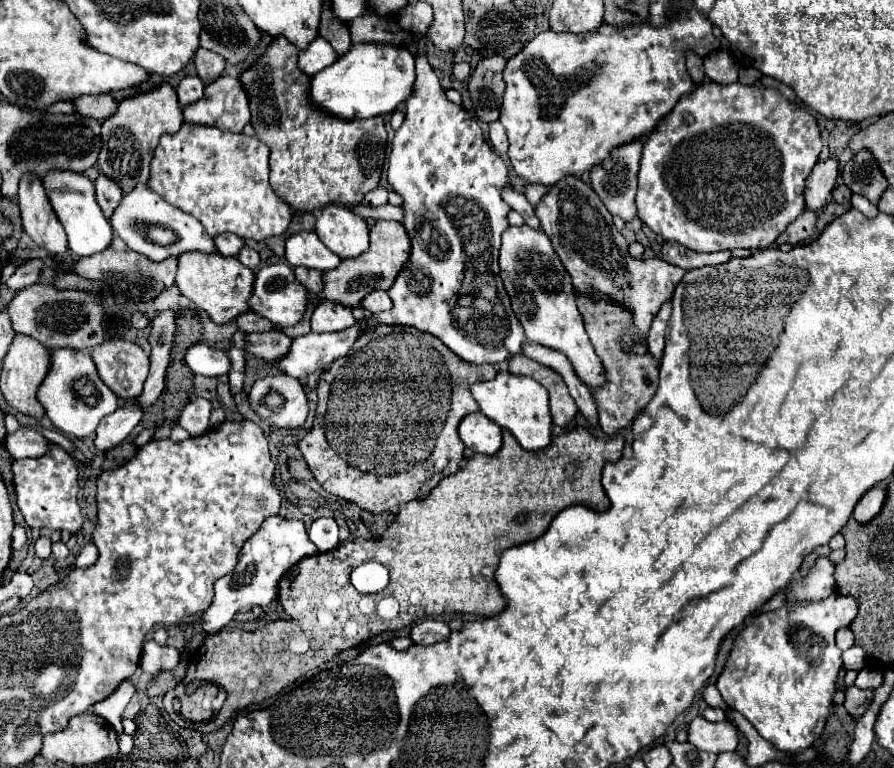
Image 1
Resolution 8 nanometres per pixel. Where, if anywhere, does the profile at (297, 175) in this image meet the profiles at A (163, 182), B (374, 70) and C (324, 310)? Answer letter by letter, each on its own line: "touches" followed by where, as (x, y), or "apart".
A: touches (269, 175)
B: touches (319, 106)
C: apart

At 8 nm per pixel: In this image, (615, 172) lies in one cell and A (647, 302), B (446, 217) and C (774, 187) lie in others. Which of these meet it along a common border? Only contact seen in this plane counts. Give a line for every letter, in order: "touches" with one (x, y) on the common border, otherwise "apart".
A: touches (600, 200)
B: apart
C: touches (637, 178)

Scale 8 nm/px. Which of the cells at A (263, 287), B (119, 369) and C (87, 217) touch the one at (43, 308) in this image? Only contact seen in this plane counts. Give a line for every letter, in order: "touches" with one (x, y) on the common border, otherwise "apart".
A: apart
B: touches (96, 345)
C: apart

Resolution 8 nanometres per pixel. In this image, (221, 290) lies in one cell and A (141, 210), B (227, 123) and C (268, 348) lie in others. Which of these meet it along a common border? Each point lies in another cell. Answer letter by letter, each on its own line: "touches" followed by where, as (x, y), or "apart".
A: touches (197, 251)
B: apart
C: apart

